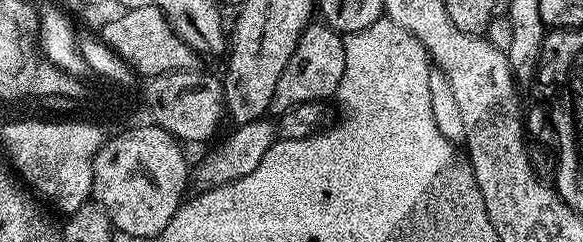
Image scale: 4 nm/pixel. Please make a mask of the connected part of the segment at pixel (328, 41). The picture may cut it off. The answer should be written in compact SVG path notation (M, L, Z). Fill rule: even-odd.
M310 25L299 37L295 45L295 53L291 53L291 61L287 61L287 69L283 69L279 81L275 85L275 97L272 110L280 113L289 111L304 103L329 101L336 96L339 81L343 81L343 57L345 56L345 40L328 25Z

